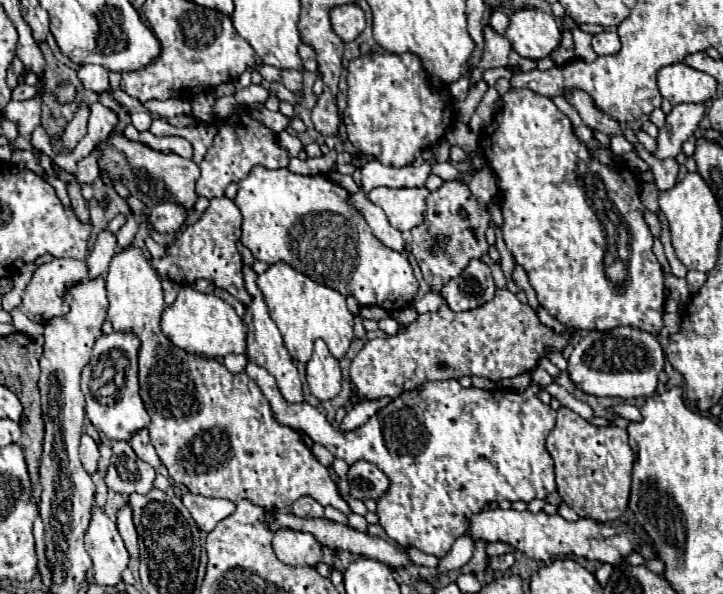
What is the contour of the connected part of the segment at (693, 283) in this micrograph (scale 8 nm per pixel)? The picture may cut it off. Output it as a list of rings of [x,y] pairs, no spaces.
[[[690,270],[690,272],[688,272],[688,276],[686,276],[686,282],[688,282],[688,288],[690,288],[690,292],[694,294],[694,292],[698,292],[698,290],[704,286],[704,282],[706,282],[706,274]]]

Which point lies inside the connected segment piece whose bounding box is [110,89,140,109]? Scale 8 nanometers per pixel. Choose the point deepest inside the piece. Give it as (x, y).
(120, 96)

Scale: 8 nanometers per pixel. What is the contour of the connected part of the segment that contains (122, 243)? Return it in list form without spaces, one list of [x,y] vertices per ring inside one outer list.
[[[130,216],[130,218],[128,218],[128,222],[126,222],[126,224],[120,228],[120,232],[116,234],[116,238],[118,238],[118,250],[122,250],[122,248],[126,248],[126,246],[132,244],[132,238],[134,238],[134,234],[136,234],[136,230],[138,230],[138,224],[140,224],[142,220],[148,220],[148,216]]]

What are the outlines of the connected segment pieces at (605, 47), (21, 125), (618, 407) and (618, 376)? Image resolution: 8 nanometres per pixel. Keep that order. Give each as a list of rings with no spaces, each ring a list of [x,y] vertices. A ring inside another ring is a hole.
[[[604,30],[592,38],[592,48],[596,54],[616,54],[620,50],[618,34],[612,30]]]
[[[10,102],[10,104],[8,104],[8,110],[4,110],[4,116],[10,118],[10,120],[18,126],[18,132],[20,132],[20,136],[10,142],[12,148],[32,150],[30,134],[32,134],[34,128],[40,126],[40,118],[36,118],[34,102],[24,102],[24,104],[20,104],[20,108],[18,108],[16,102]]]
[[[614,404],[614,406],[610,406],[608,410],[610,410],[612,414],[616,414],[616,416],[620,416],[620,418],[626,418],[626,420],[634,420],[634,422],[642,420],[640,410],[638,410],[638,406],[634,406],[634,404]]]
[[[620,326],[608,332],[588,332],[574,346],[568,358],[568,376],[584,394],[618,396],[628,400],[638,396],[650,396],[656,390],[662,366],[664,354],[652,334]]]

